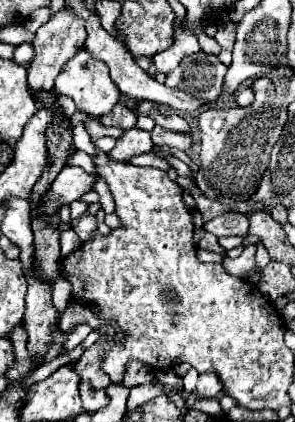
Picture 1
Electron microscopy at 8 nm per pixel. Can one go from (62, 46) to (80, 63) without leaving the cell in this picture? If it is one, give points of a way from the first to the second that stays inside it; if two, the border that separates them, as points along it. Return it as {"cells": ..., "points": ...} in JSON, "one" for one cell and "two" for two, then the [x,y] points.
{"cells":"two","points":[[54,92],[55,80],[57,79],[57,76],[61,73],[63,66],[75,55],[75,52],[82,45],[84,45]]}

